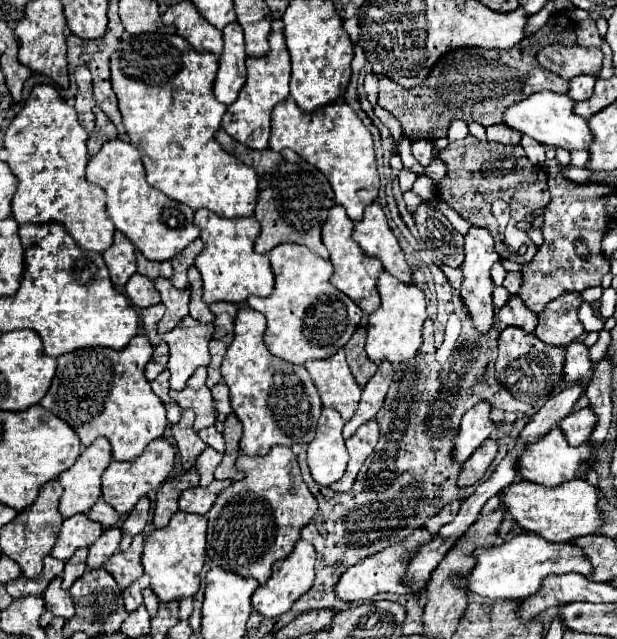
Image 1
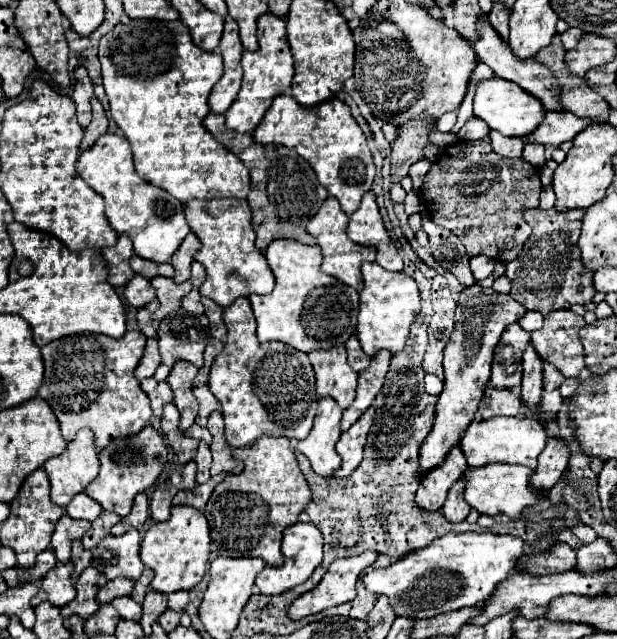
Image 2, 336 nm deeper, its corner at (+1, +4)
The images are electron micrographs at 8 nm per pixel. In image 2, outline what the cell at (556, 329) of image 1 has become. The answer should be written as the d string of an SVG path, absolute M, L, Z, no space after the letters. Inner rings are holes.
M558 310L551 312L544 318L544 323L540 330L532 332L532 344L536 352L540 354L542 360L554 364L566 378L578 376L580 370L584 368L584 350L580 346L580 328L584 328L586 322L584 318L574 314L571 310Z

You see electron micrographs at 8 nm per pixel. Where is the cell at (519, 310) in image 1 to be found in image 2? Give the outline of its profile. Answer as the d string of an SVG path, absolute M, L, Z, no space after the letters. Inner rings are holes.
M528 342L524 356L522 356L522 366L524 366L524 376L522 376L522 400L528 408L536 408L540 402L540 396L544 392L544 376L542 376L542 364L538 352L532 348L532 342Z

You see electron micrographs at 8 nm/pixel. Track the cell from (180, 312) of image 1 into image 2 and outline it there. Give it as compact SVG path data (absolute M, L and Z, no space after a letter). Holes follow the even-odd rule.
M154 276L152 286L158 292L158 300L160 300L160 308L154 314L154 320L160 322L166 314L174 312L180 308L180 300L192 290L192 282L184 282L184 284L176 284L172 278L164 278L164 276Z

